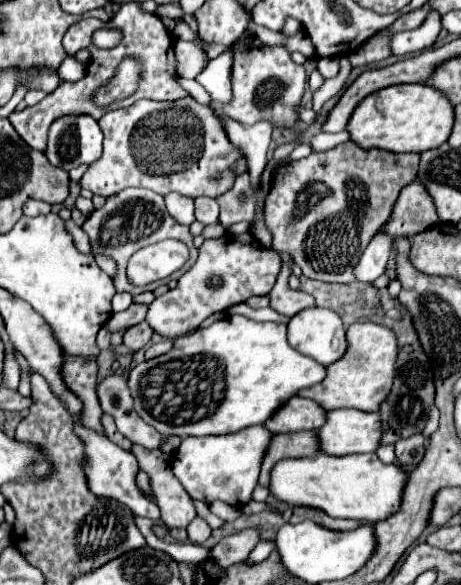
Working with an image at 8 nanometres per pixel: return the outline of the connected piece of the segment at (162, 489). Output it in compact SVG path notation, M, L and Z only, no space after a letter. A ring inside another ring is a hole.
M136 445L132 447L132 453L136 455L140 469L146 471L152 479L152 489L162 513L162 521L170 529L188 527L188 523L196 517L196 509L190 501L190 495L184 491L170 469L170 455L162 449L144 451Z

